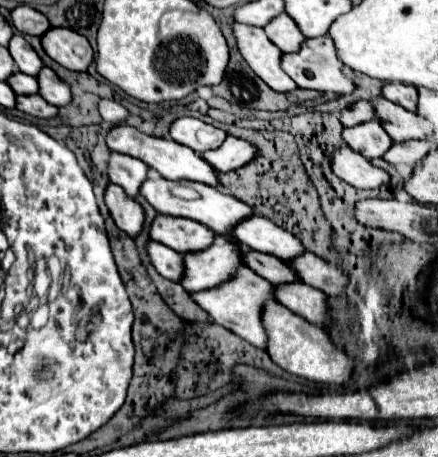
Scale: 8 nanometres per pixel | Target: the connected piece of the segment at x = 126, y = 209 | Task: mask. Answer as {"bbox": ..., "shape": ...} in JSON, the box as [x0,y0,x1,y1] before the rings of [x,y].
{"bbox":[106,184,146,238],"shape":[[[108,184],[106,206],[120,230],[124,230],[132,238],[136,238],[140,234],[140,230],[144,226],[144,218],[146,218],[144,208],[130,196],[126,196],[126,192],[120,186]]]}

